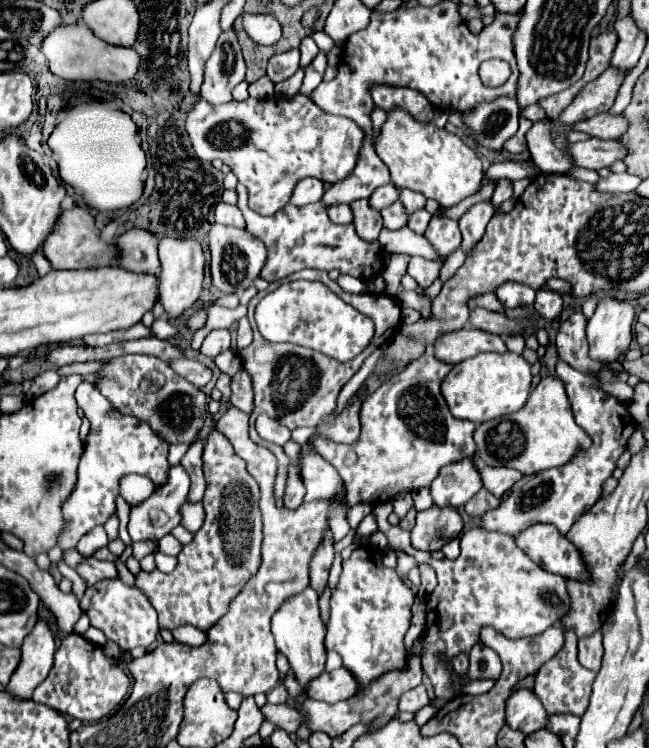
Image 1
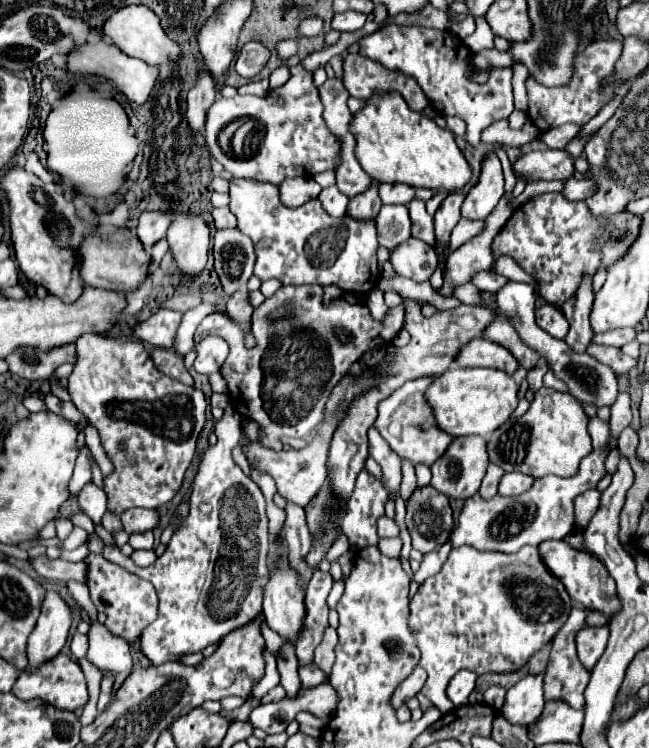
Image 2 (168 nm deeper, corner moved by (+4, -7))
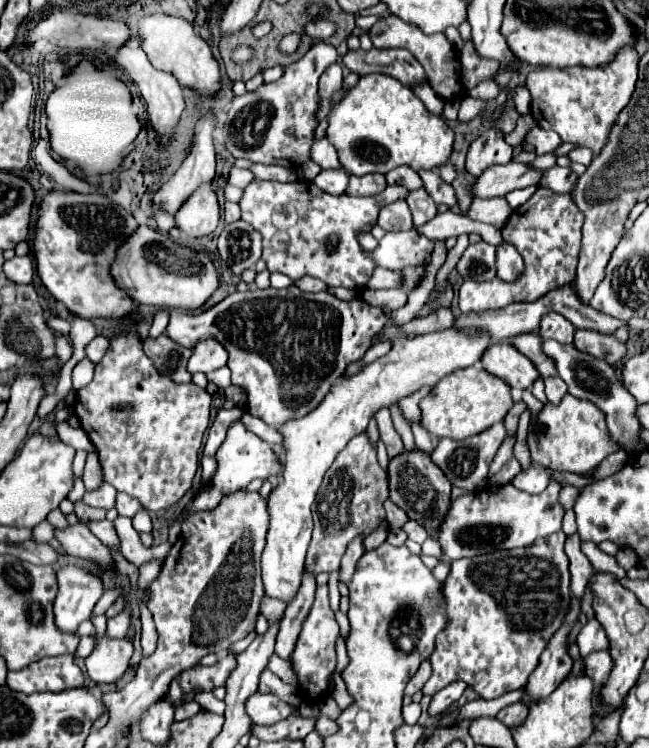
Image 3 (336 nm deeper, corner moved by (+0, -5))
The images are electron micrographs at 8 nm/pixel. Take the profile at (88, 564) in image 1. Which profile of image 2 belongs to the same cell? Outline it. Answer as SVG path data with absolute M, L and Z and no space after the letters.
M40 555L36 559L30 559L30 565L34 567L36 575L66 583L70 579L86 581L86 565L84 563L68 563L64 559L48 559L46 555Z

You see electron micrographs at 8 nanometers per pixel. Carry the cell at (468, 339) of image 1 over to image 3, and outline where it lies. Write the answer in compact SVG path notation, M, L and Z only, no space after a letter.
M510 341L490 345L490 349L484 351L480 363L488 373L504 379L512 389L520 391L532 387L534 379L538 377L532 361L524 357Z

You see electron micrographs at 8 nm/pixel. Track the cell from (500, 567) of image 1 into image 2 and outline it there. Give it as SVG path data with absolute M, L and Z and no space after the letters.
M474 547L452 549L442 571L426 579L410 601L410 629L422 651L420 667L426 667L428 673L422 693L440 709L440 713L448 713L452 701L446 697L446 687L458 671L468 669L476 675L488 675L522 669L566 623L570 607L570 597L562 581L548 571L538 547L522 547L518 553L476 551Z

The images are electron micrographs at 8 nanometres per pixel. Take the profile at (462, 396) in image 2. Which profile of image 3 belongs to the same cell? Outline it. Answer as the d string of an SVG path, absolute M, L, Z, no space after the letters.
M472 365L466 369L456 369L450 377L438 381L438 385L434 385L432 391L420 401L422 425L432 437L462 441L486 431L494 423L500 423L512 405L514 399L510 395L510 385L500 381L496 375L490 375L480 365Z

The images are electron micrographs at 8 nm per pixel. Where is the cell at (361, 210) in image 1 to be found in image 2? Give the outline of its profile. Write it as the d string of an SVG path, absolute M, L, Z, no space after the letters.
M374 181L374 187L370 187L370 191L364 191L364 195L350 199L348 215L356 217L356 219L376 219L380 207L382 207L382 201L378 199L378 187L380 187L380 183Z

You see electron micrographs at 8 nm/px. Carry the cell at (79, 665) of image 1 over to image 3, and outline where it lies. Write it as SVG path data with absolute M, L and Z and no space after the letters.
M58 655L44 657L34 665L28 665L18 671L8 671L6 685L20 693L36 693L36 691L66 691L84 687L84 673L74 663L74 655Z

